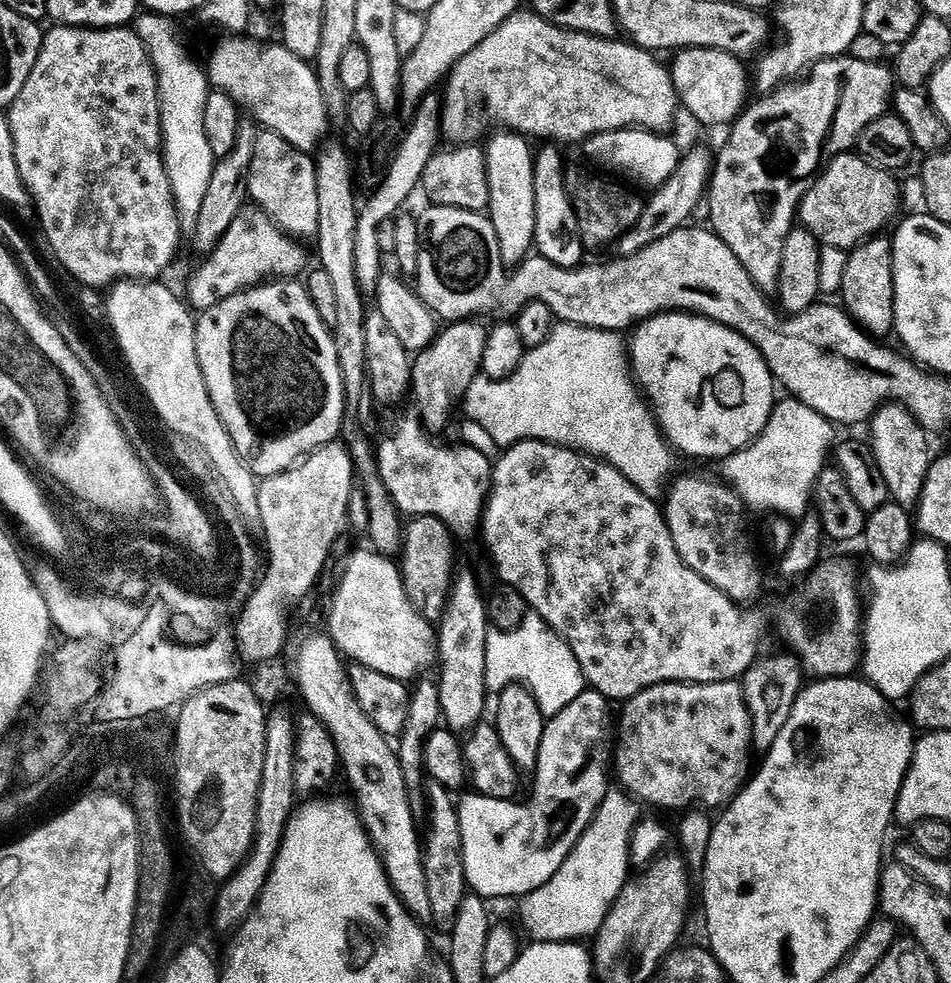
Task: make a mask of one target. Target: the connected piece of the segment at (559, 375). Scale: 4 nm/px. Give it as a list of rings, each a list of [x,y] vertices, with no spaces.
[[[557,323],[546,342],[525,351],[524,361],[518,370],[514,370],[514,374],[510,374],[510,378],[491,380],[483,374],[476,376],[464,397],[464,404],[467,404],[473,422],[500,450],[512,448],[523,440],[545,440],[547,444],[575,448],[577,452],[595,456],[614,466],[626,474],[626,478],[630,478],[630,482],[634,482],[642,494],[653,498],[665,495],[677,471],[677,453],[665,440],[652,405],[636,383],[636,377],[632,374],[629,345],[618,332]]]

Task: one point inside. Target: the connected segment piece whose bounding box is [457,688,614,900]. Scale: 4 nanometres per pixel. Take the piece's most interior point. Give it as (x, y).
(510, 849)

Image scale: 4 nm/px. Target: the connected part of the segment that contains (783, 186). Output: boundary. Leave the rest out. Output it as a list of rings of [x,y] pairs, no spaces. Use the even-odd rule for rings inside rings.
[[[847,54],[818,61],[799,82],[789,83],[760,98],[762,100],[756,105],[745,107],[731,125],[732,133],[720,156],[718,152],[715,157],[712,181],[706,193],[706,209],[712,219],[711,231],[722,238],[730,250],[734,250],[734,258],[746,266],[746,274],[750,274],[754,286],[769,298],[775,297],[779,290],[782,250],[787,236],[797,227],[804,196],[828,164],[843,152],[853,151],[860,143],[862,130],[889,111],[894,95],[893,69],[872,60],[855,60],[853,56]]]

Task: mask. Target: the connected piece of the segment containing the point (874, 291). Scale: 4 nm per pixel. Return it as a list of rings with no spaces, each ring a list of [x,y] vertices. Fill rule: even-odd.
[[[881,234],[873,239],[864,241],[859,248],[851,249],[848,261],[846,262],[845,274],[842,276],[842,284],[839,291],[841,297],[844,296],[844,301],[842,301],[843,307],[846,309],[849,316],[868,333],[869,336],[873,338],[881,338],[880,336],[889,336],[893,333],[896,327],[896,319],[894,318],[894,270],[892,269],[892,242],[887,235]]]

